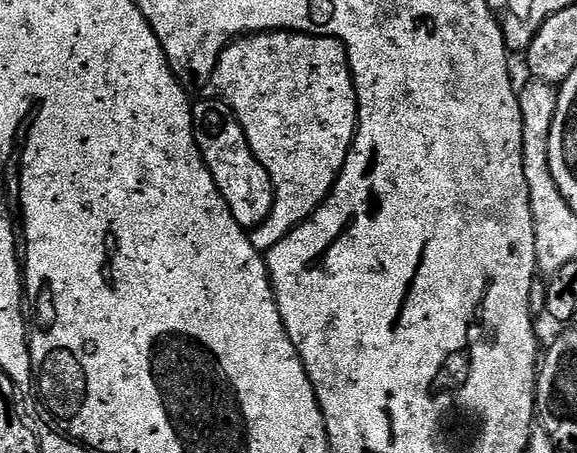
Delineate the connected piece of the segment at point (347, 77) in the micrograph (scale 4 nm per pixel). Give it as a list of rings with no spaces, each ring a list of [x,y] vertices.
[[[269,31],[242,35],[219,56],[212,69],[210,89],[229,105],[245,132],[250,149],[272,180],[275,189],[273,209],[260,226],[248,233],[253,247],[266,255],[328,197],[356,138],[358,103],[348,66],[348,49],[337,37],[322,37],[315,33]]]

